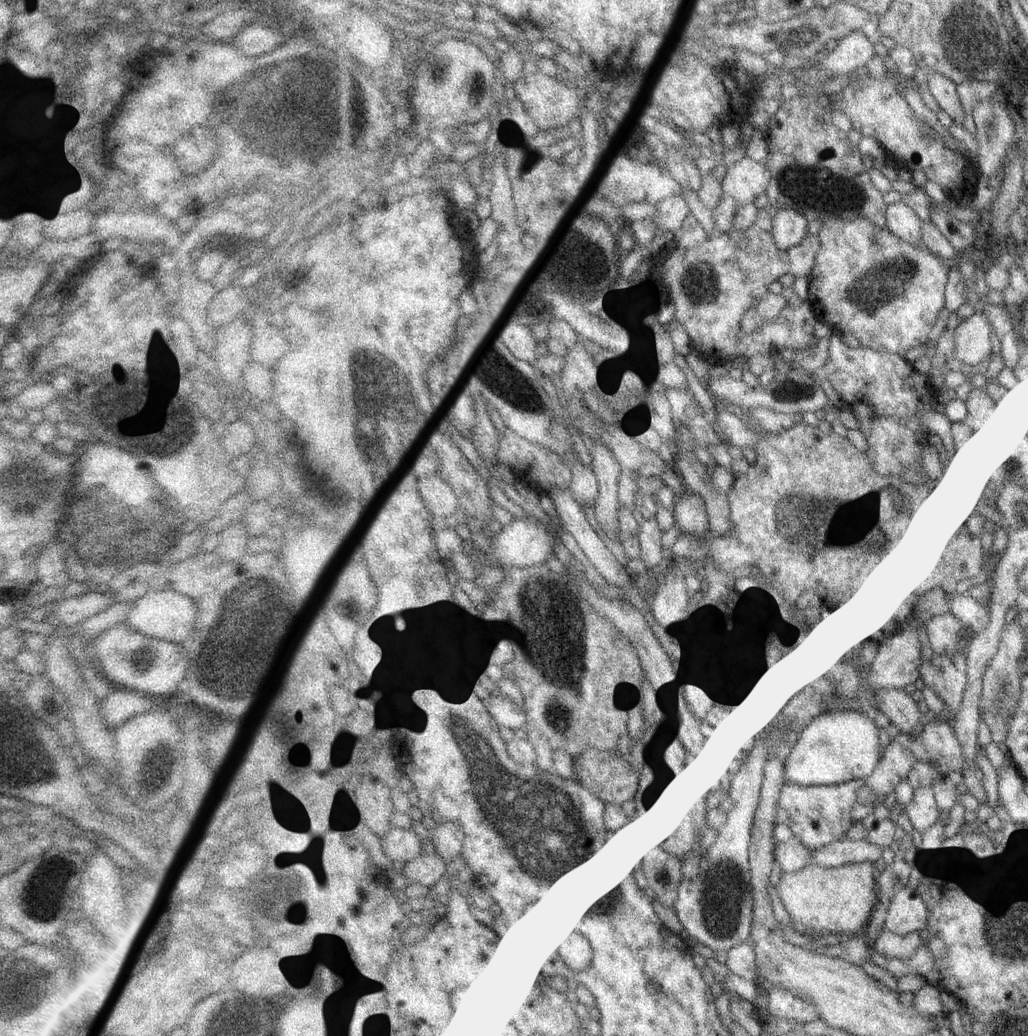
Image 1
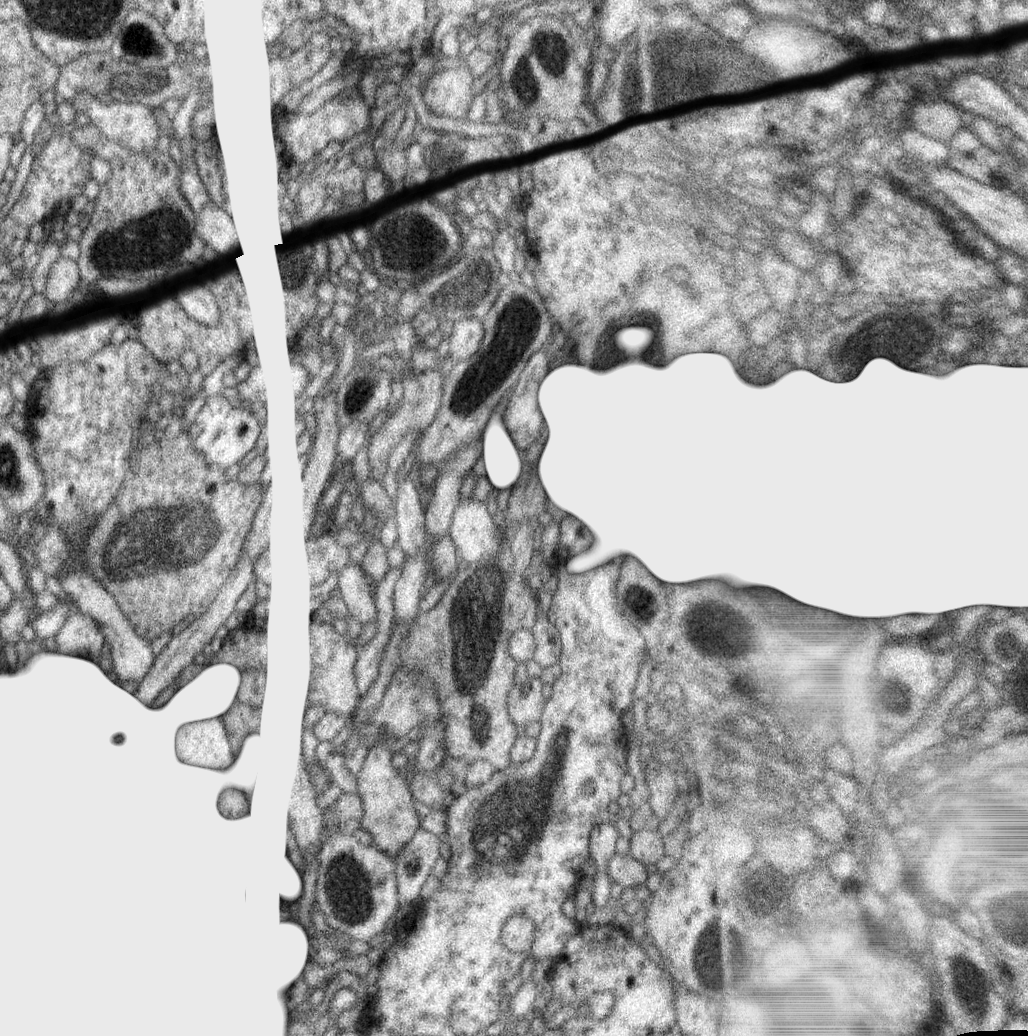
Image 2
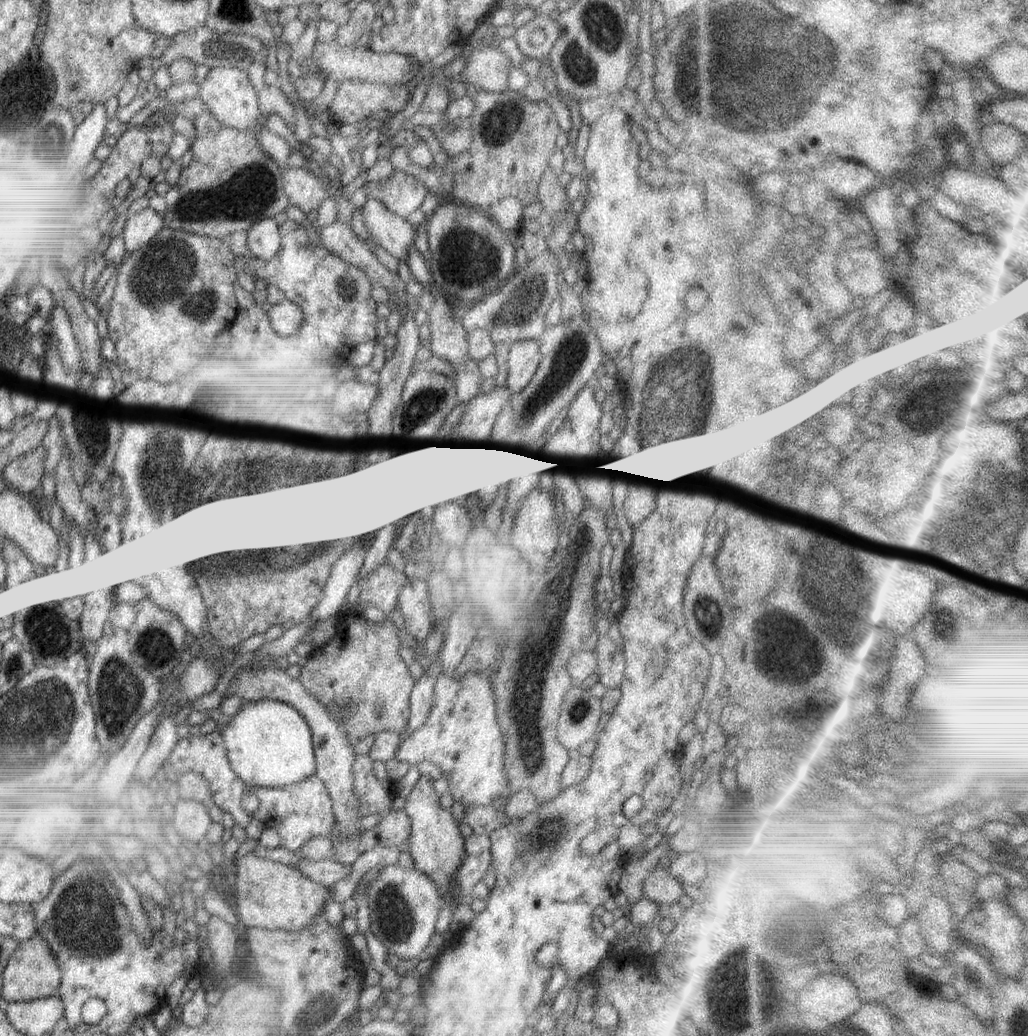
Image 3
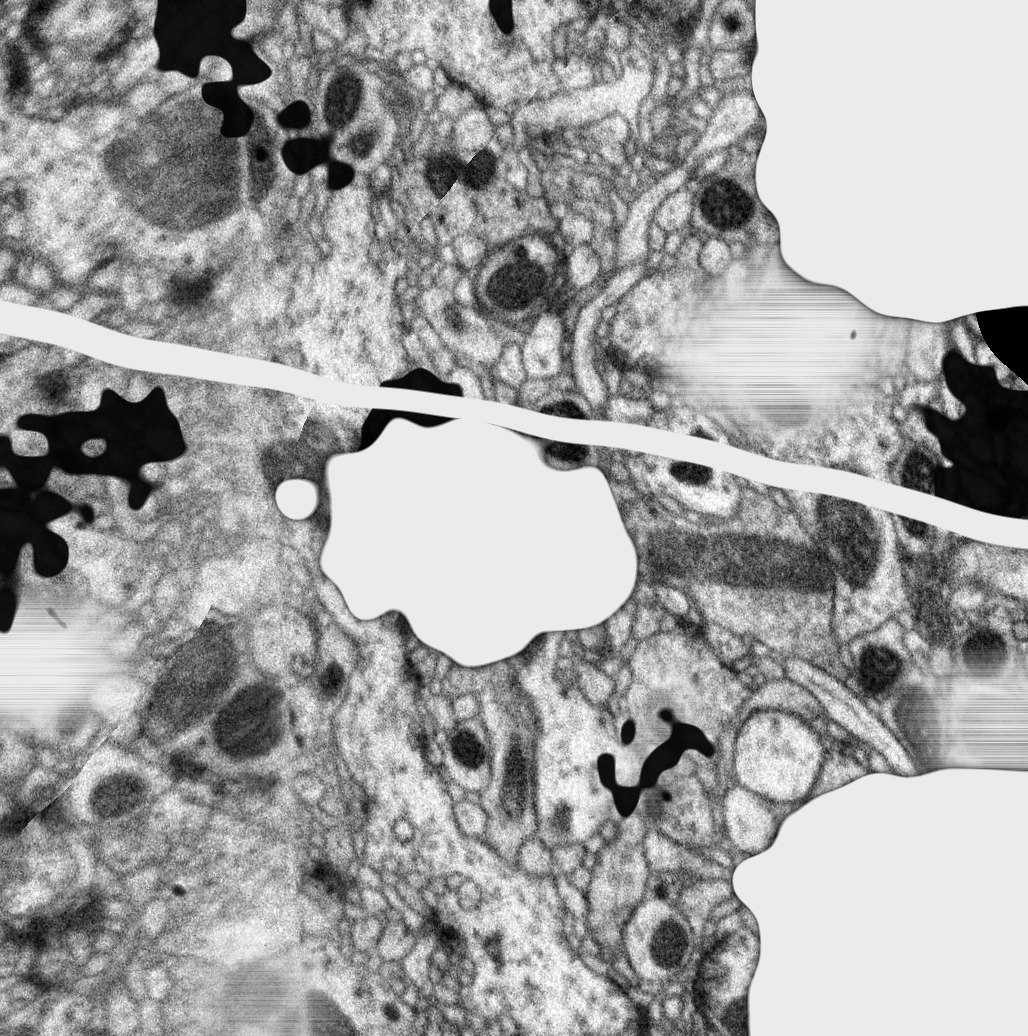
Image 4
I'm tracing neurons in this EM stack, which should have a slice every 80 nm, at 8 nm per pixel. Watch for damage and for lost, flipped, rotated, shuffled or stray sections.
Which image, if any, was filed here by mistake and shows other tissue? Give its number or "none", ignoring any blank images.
none

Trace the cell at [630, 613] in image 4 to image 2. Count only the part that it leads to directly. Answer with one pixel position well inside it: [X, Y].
[354, 589]

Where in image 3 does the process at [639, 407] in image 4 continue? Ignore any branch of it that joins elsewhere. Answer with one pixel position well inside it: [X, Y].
[353, 397]

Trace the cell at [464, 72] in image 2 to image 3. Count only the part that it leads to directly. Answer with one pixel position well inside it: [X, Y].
[488, 69]

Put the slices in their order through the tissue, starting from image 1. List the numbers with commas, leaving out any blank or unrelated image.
1, 2, 3, 4

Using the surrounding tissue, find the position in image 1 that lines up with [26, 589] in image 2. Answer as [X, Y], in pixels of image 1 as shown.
[1006, 587]

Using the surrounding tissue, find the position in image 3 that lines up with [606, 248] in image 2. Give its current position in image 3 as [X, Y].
[663, 268]

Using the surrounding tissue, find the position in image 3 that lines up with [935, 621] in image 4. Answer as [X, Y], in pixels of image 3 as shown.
[90, 602]

